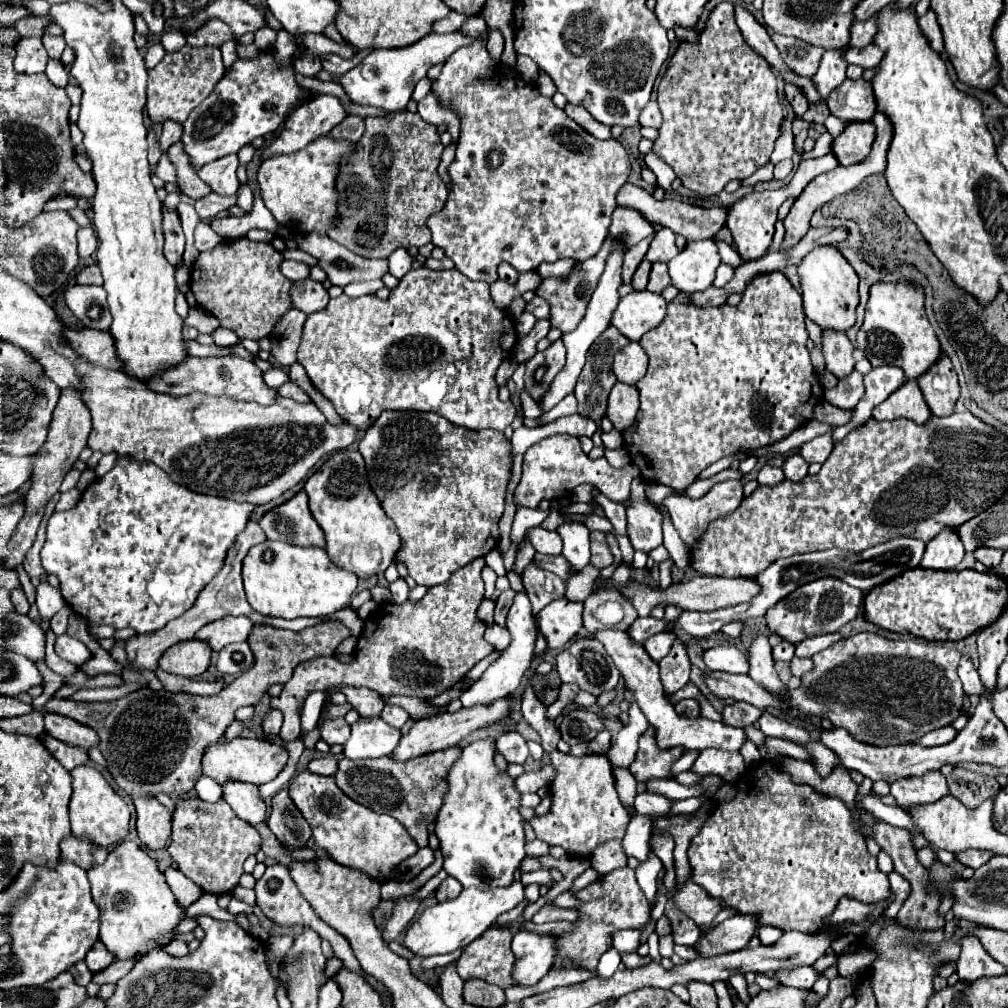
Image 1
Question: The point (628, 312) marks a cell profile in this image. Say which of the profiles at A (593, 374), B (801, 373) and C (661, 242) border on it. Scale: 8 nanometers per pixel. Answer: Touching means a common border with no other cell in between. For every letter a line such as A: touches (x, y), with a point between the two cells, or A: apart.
A: touches (620, 331)
B: touches (655, 326)
C: apart

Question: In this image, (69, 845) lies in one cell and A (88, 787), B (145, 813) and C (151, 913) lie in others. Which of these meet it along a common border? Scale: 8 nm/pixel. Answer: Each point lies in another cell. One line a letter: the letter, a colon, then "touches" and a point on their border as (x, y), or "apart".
A: touches (90, 840)
B: apart
C: touches (101, 862)

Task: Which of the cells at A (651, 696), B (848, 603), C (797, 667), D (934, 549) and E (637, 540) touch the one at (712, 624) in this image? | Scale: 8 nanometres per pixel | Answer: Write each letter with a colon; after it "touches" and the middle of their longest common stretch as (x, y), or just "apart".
A: touches (634, 638)
B: touches (811, 582)
C: apart
D: touches (922, 555)
E: apart

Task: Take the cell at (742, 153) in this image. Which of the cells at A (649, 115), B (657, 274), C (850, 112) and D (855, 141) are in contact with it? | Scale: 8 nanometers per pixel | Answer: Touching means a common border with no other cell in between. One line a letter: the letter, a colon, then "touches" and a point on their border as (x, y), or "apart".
A: touches (660, 114)
B: apart
C: apart
D: apart

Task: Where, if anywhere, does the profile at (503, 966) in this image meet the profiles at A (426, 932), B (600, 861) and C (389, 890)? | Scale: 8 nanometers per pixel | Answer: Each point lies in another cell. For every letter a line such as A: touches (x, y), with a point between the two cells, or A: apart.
A: touches (478, 937)
B: apart
C: apart

